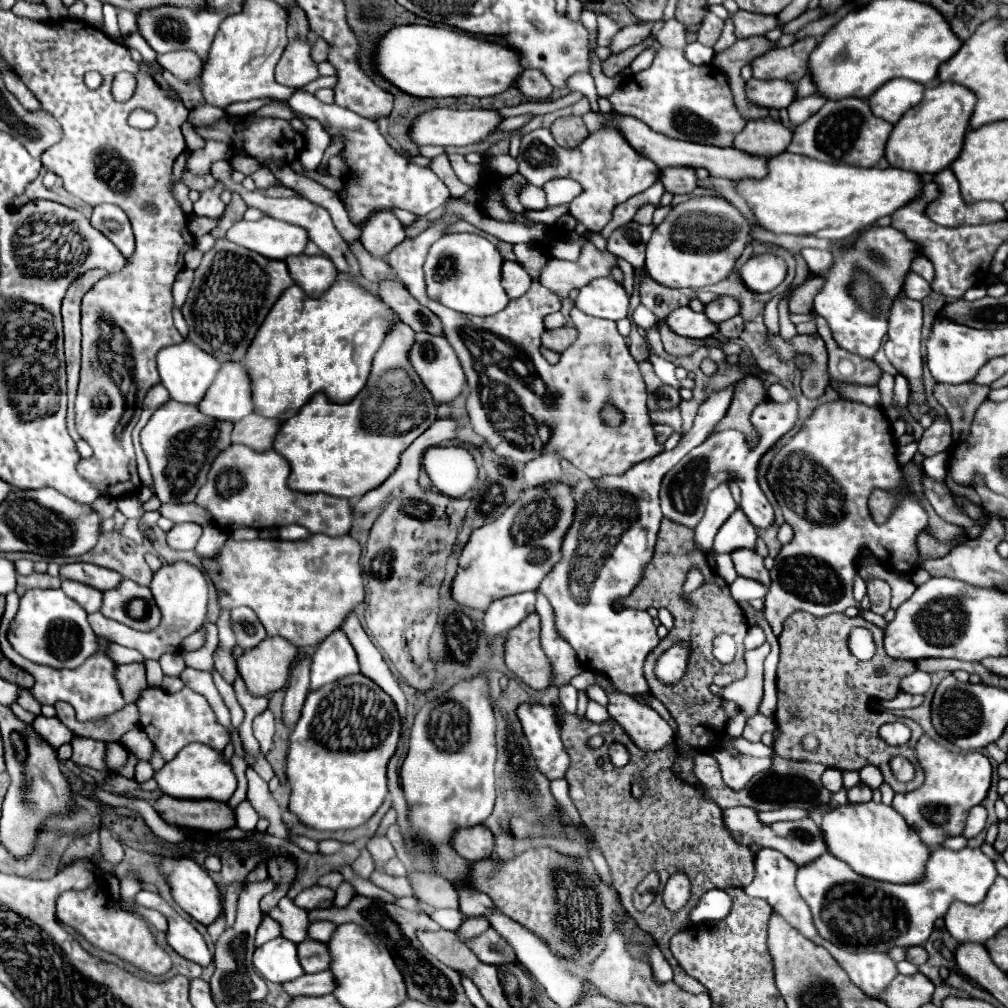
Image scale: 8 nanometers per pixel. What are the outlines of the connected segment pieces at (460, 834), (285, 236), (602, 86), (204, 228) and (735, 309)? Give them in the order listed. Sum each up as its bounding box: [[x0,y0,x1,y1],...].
[[454,826,494,862],[226,216,308,260],[590,54,624,98],[188,216,222,238],[704,296,740,324]]

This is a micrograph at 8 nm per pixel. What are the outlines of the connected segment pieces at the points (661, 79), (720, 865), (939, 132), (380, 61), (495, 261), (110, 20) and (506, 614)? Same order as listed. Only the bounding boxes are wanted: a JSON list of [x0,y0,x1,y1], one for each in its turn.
[[608,18,748,148],[562,714,754,994],[886,82,974,174],[374,26,522,98],[424,234,510,316],[102,4,120,38],[484,592,536,640]]

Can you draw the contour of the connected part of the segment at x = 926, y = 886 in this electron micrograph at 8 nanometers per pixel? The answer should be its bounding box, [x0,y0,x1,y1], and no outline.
[796,848,998,952]

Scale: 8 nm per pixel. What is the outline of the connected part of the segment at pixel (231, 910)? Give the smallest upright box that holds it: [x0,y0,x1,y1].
[225,884,244,928]

